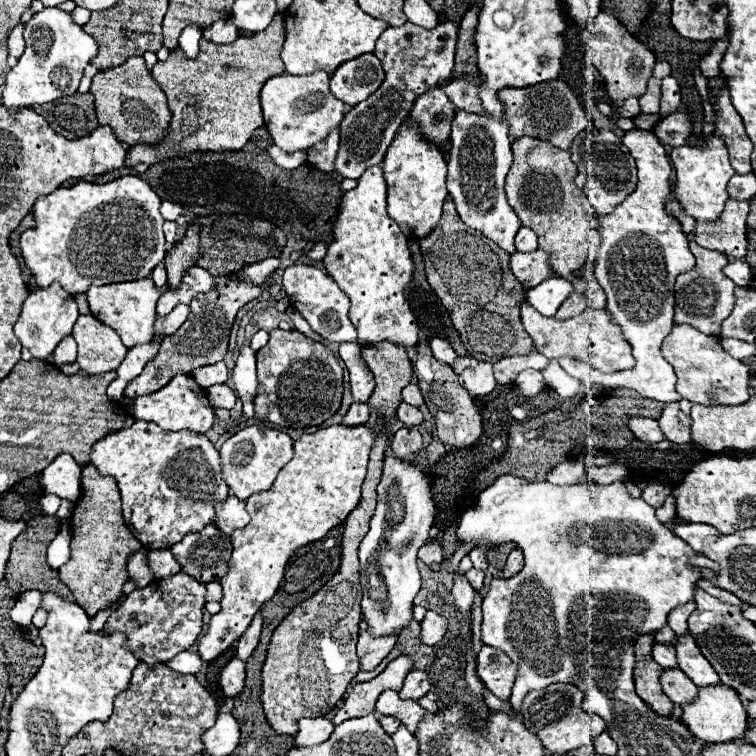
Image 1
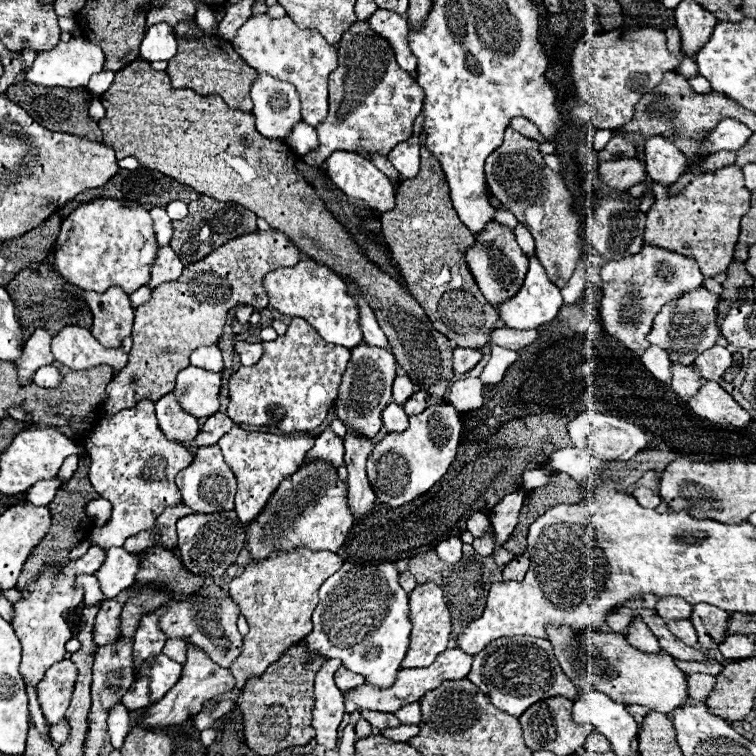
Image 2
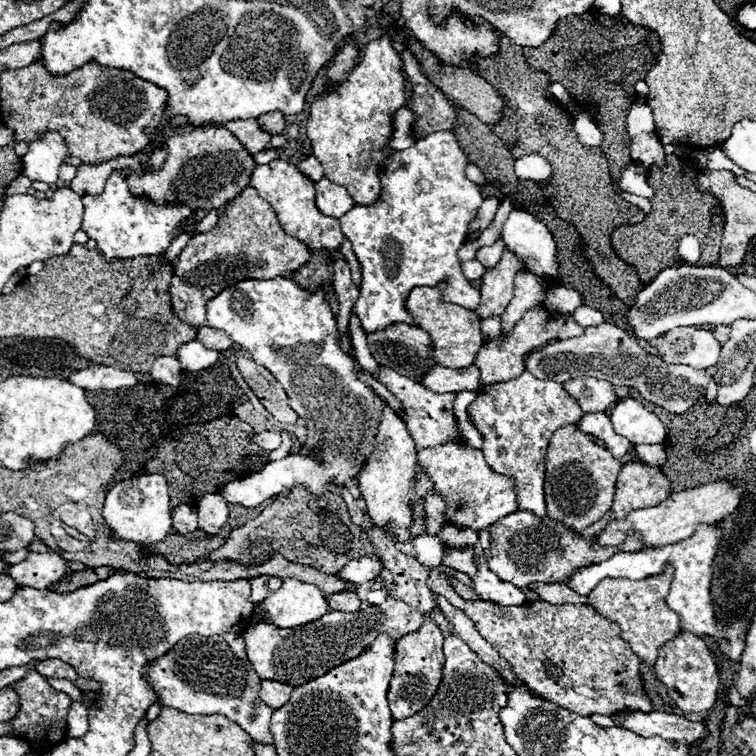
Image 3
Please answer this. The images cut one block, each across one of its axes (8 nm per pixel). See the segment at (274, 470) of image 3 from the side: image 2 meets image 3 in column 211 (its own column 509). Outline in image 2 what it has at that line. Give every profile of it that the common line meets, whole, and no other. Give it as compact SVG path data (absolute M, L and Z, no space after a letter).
M532 256L522 290L514 300L506 300L506 304L498 306L498 312L508 328L538 328L552 322L560 306L560 288L548 280L540 262Z

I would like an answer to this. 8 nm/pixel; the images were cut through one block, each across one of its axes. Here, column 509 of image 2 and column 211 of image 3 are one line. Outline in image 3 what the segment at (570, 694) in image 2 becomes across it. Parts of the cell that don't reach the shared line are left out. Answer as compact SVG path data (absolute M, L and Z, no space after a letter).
M198 634L186 636L174 648L170 648L170 652L166 652L164 656L150 660L142 668L142 676L154 688L154 692L158 694L158 698L164 706L182 710L186 714L228 716L228 720L234 720L236 724L240 724L256 742L274 744L274 738L270 734L272 708L266 708L258 696L260 678L256 676L252 664L244 664L244 660L238 660L238 654L228 654L228 644L222 644L222 636L198 636Z

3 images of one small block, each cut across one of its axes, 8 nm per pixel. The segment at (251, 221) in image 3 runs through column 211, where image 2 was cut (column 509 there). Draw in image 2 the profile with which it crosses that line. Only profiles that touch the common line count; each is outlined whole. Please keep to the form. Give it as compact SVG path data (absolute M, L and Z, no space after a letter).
M496 222L488 224L484 232L476 234L476 244L466 252L466 262L468 262L468 268L472 270L476 284L480 286L484 298L494 308L498 308L506 300L514 298L514 292L518 292L522 288L526 270L528 270L528 256L516 244L514 232L510 232L506 226L496 224Z

